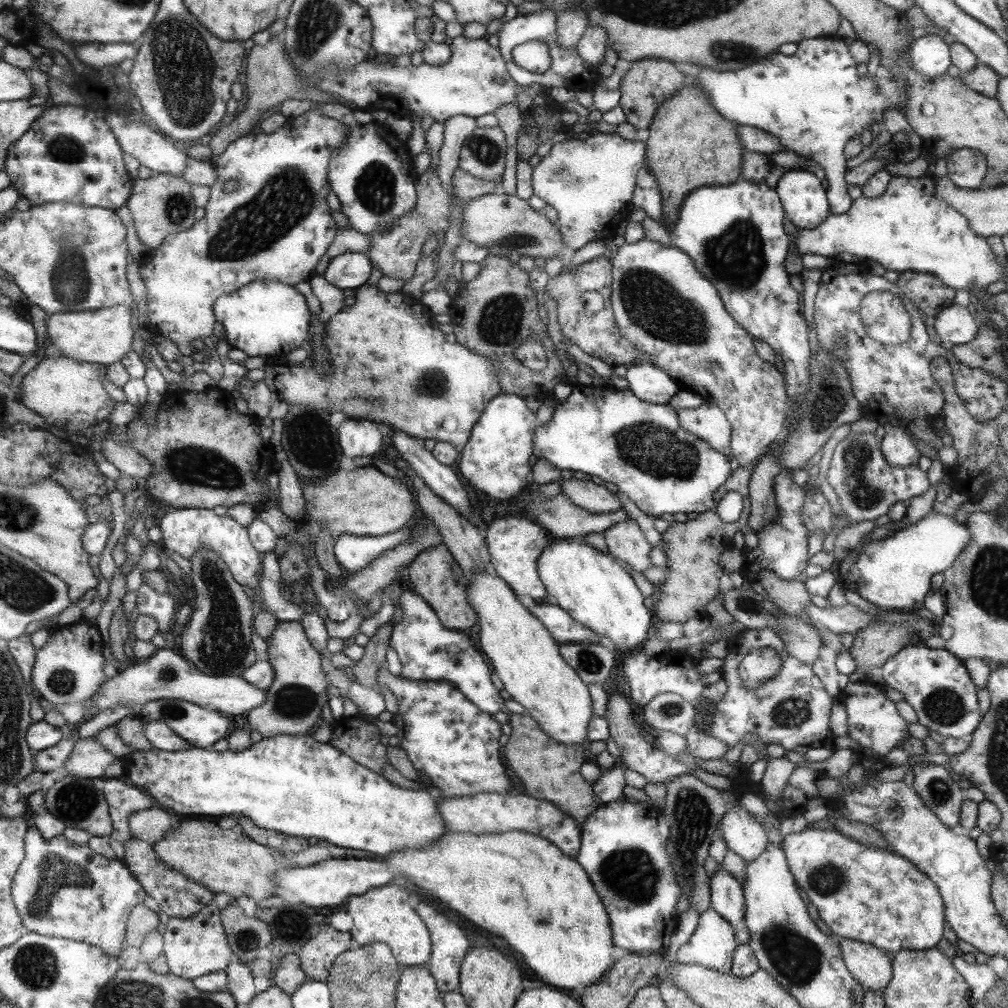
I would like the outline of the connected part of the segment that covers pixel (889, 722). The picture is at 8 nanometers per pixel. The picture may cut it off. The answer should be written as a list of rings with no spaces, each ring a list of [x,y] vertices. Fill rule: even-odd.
[[[848,682],[840,693],[840,700],[846,710],[847,732],[845,736],[855,742],[857,752],[865,748],[865,750],[871,750],[874,757],[883,760],[891,748],[898,748],[899,744],[909,738],[907,724],[903,722],[901,716],[897,716],[895,704],[887,700],[877,686]]]

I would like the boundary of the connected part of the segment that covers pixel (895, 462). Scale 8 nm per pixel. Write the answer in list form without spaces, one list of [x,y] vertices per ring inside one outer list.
[[[888,425],[888,431],[879,440],[879,447],[891,467],[917,465],[919,451],[913,444],[913,436],[903,427]]]

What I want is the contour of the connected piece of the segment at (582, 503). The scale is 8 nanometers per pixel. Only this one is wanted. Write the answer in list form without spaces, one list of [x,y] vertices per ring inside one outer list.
[[[569,477],[568,479],[560,480],[560,493],[575,503],[579,508],[591,512],[593,514],[605,514],[611,511],[616,511],[620,509],[620,500],[621,497],[617,494],[612,494],[607,491],[605,487],[593,483],[589,479],[583,481],[575,479],[575,477]]]

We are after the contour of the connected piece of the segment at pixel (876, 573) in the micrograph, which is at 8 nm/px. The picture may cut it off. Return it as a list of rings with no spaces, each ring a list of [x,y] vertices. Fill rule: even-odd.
[[[932,510],[917,523],[900,528],[889,537],[863,544],[847,574],[839,576],[839,582],[844,591],[853,591],[879,610],[923,609],[931,577],[951,567],[971,541],[968,524],[958,524],[953,517]]]

